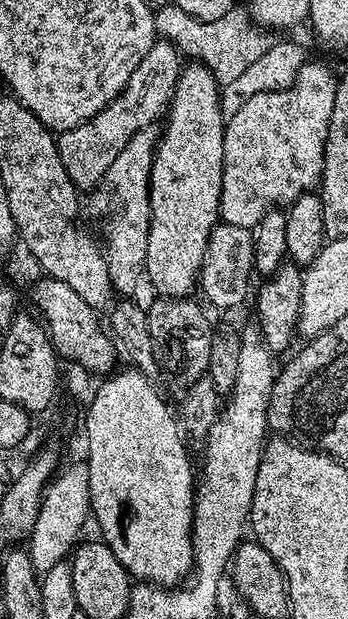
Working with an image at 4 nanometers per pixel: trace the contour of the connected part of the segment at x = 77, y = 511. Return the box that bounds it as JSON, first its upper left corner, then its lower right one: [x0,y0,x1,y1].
[28,463,92,575]

